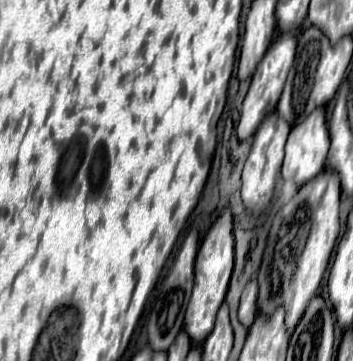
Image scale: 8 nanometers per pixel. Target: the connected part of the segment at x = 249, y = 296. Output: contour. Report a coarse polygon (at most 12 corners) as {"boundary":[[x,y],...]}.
{"boundary":[[252,279],[240,299],[240,323],[250,327],[256,317],[258,285]]}

